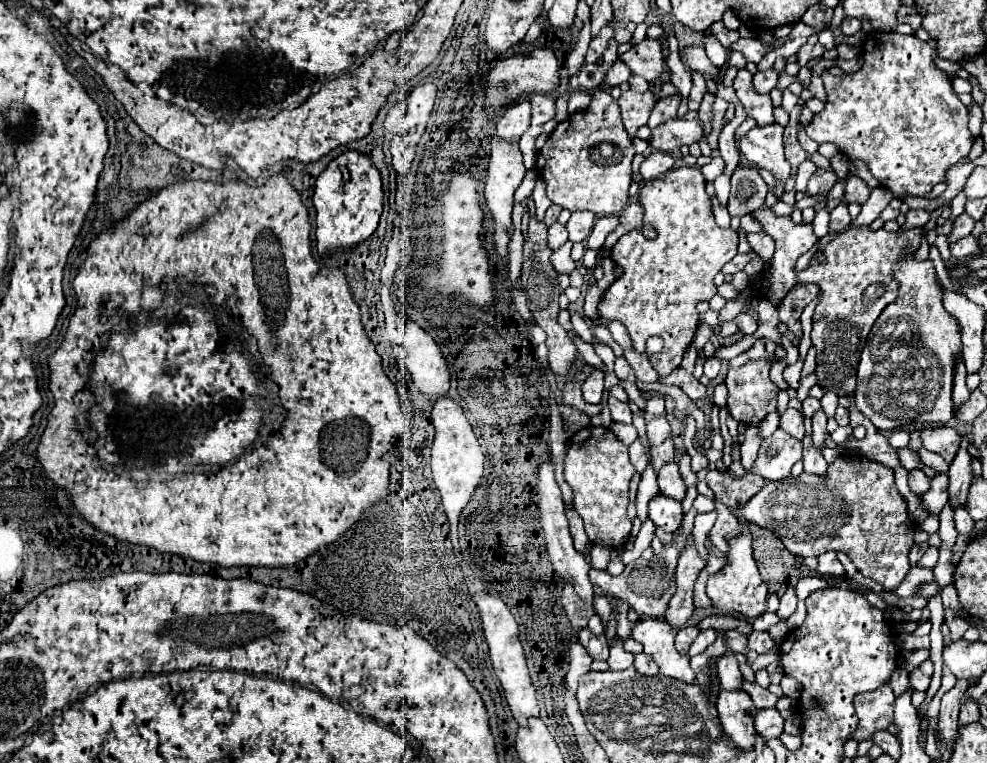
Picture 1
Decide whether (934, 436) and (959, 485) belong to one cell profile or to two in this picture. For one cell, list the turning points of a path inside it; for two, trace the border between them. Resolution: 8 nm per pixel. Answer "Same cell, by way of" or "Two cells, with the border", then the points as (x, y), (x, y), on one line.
Two cells, with the border (950, 464), (951, 460), (954, 460), (954, 457), (957, 455), (959, 444), (961, 444), (962, 442), (962, 436)

